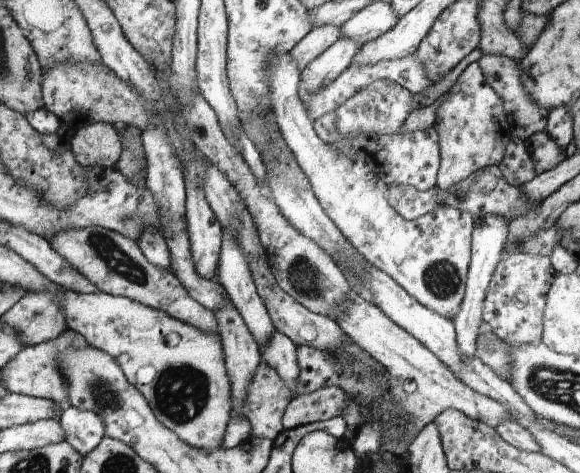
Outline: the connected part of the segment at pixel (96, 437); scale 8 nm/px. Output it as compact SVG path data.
M67 406L62 411L59 421L66 433L65 441L72 444L83 457L94 451L105 436L104 419L92 411Z

